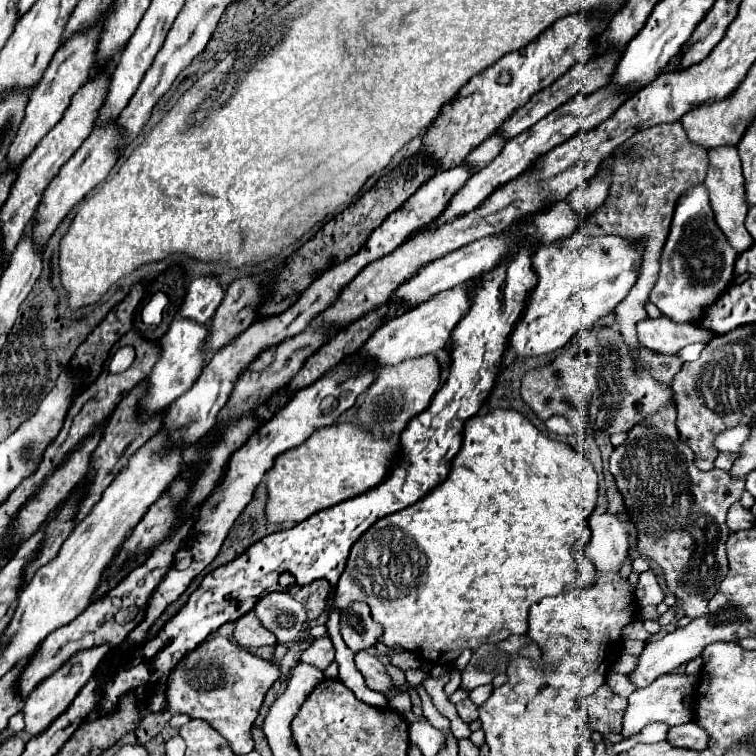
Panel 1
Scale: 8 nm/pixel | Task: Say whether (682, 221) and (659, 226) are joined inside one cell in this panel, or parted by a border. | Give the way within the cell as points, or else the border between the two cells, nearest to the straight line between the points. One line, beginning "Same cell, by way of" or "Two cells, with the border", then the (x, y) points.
Two cells, with the border (649, 302), (651, 291), (659, 278), (661, 255), (667, 242), (678, 198), (687, 189), (704, 182)

